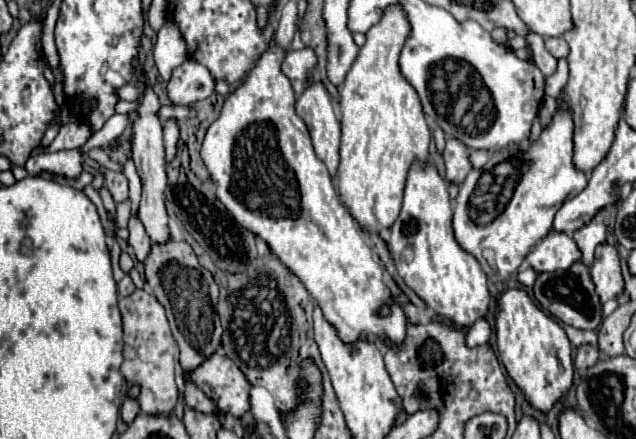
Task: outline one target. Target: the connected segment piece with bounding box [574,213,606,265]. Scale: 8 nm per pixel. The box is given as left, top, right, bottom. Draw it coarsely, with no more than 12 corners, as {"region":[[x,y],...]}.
{"region":[[602,213],[574,233],[582,263],[592,265],[596,245],[606,241]]}

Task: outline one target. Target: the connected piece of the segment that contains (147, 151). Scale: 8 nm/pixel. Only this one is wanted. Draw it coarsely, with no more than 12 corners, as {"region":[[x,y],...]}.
{"region":[[144,93],[132,159],[142,179],[138,217],[156,245],[170,241],[160,103]]}

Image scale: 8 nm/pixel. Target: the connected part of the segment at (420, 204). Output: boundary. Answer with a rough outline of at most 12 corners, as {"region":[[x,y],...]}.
{"region":[[414,161],[388,247],[406,285],[470,327],[486,275],[454,237],[448,181]]}

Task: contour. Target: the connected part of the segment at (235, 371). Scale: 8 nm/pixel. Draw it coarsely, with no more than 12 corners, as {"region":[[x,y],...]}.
{"region":[[214,353],[186,377],[218,411],[242,417],[250,383],[232,359]]}

